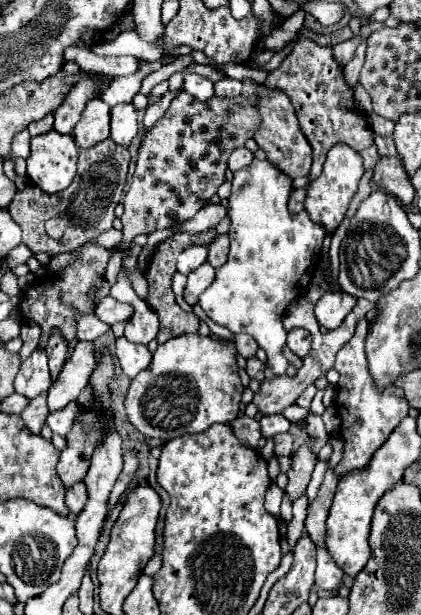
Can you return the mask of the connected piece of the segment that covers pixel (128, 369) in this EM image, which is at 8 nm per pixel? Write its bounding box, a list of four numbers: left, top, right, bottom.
[116,335,152,379]

